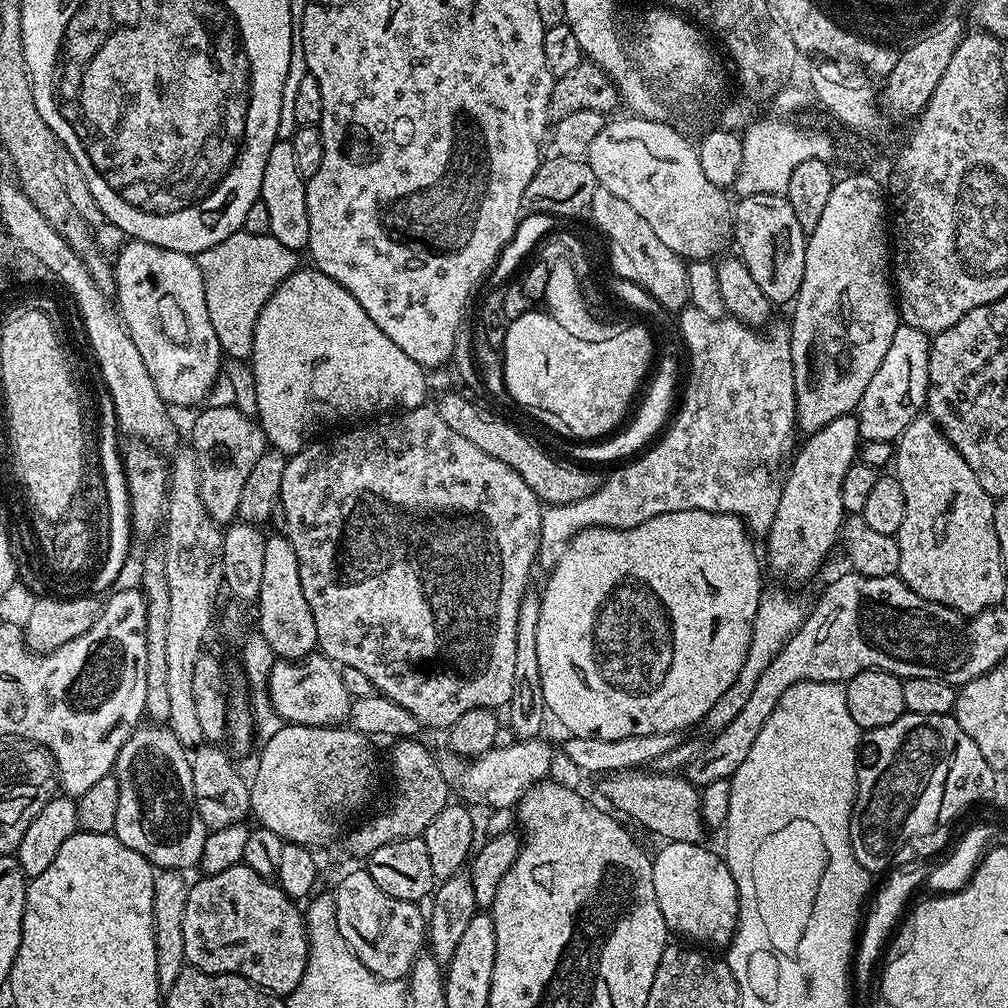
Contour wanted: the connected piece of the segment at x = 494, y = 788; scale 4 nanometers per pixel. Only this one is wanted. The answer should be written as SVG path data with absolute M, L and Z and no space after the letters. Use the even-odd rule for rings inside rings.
M544 738L516 740L511 743L501 743L486 754L471 757L467 762L455 752L444 750L444 753L439 753L438 756L442 778L446 778L449 789L455 795L457 792L461 796L457 797L465 805L481 804L484 808L511 809L527 788L540 783L549 775L554 755L554 749L544 741Z

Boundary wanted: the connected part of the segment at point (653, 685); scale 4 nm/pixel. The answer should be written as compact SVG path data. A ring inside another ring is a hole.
M678 510L678 511L677 511L677 512L671 512L671 513L670 513L670 514L658 514L658 518L650 518L650 519L649 519L649 520L647 520L647 521L646 521L646 522L642 522L642 523L641 523L641 524L639 524L639 525L638 525L638 526L634 526L634 527L633 527L633 528L584 528L584 529L583 529L583 530L581 530L581 531L580 531L580 532L579 532L579 533L578 533L578 535L576 535L576 536L573 536L573 537L572 537L572 539L571 539L571 540L569 540L569 541L568 541L568 543L567 543L567 545L566 545L566 547L565 547L565 550L564 550L564 552L563 552L563 554L562 554L562 555L561 555L561 556L560 556L560 557L559 557L559 558L558 558L558 562L557 562L557 563L556 563L556 565L555 565L555 566L553 566L553 567L552 567L552 568L551 568L551 570L550 570L550 571L549 571L549 572L548 572L548 573L547 573L547 576L548 576L548 581L546 581L546 582L545 582L545 584L544 584L544 592L543 592L543 591L541 591L541 592L540 592L540 593L539 593L539 597L540 597L540 613L539 613L539 614L538 614L538 668L539 668L539 669L540 669L540 671L541 671L541 686L542 686L542 694L543 694L543 695L544 695L544 703L545 703L545 705L546 705L546 708L547 708L547 711L548 711L548 712L549 712L549 713L551 713L551 715L552 715L552 712L553 712L553 714L554 714L554 715L556 715L556 720L557 720L557 722L558 722L558 723L560 723L560 724L561 724L561 726L562 726L562 727L564 727L564 728L565 728L565 730L566 730L566 731L568 731L568 734L571 734L571 735L572 735L572 736L581 736L581 737L582 737L582 738L606 738L606 739L607 739L607 740L613 740L613 739L614 739L614 738L634 738L634 737L635 737L635 736L637 736L637 735L638 735L638 734L666 734L666 733L667 733L667 732L679 732L679 733L683 733L683 732L684 732L684 731L685 731L685 729L684 729L684 728L688 728L688 727L690 727L690 726L691 726L691 724L693 724L693 726L696 726L696 725L699 725L699 724L700 724L700 722L701 722L701 720L702 720L702 719L703 719L703 717L704 717L704 716L705 716L705 715L706 715L706 714L707 714L707 711L708 711L708 710L710 710L710 709L711 709L711 708L712 708L712 707L713 707L713 706L714 706L714 702L718 702L718 698L721 698L721 696L722 696L722 694L725 694L725 692L726 692L726 690L729 690L729 688L730 688L730 686L731 686L731 684L732 684L732 683L733 683L733 682L734 682L734 680L735 680L735 679L736 679L736 678L738 678L738 674L739 674L739 671L740 671L740 669L741 669L741 668L742 668L742 664L743 664L743 663L744 663L744 661L745 661L745 660L746 660L746 656L747 656L747 651L748 651L748 649L750 649L750 642L751 642L751 632L752 632L752 627L753 627L753 626L754 626L754 618L755 618L755 615L756 615L756 613L757 613L757 612L758 612L758 608L759 608L759 600L760 600L760 596L761 596L761 593L762 593L762 585L761 585L761 586L760 586L760 564L761 564L761 568L762 568L762 560L761 560L761 557L760 557L760 560L759 560L759 558L758 558L758 557L756 557L756 548L755 548L755 546L754 546L754 545L752 545L752 543L754 543L754 540L753 540L753 537L752 537L752 536L751 536L751 535L750 535L750 533L749 533L749 531L748 531L748 528L747 528L747 527L746 527L746 525L744 525L744 521L742 521L742 520L739 520L739 519L738 519L738 517L737 517L737 516L731 516L731 515L730 515L730 514L722 514L722 513L721 513L721 512L707 512L707 511L706 511L706 510Z

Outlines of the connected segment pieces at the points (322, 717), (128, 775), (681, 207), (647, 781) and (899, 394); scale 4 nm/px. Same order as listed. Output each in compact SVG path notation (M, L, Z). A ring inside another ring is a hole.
M323 654L302 660L277 659L270 670L268 697L281 721L289 724L336 726L347 721L352 711L353 697L343 685L342 672Z
M141 722L118 750L114 834L130 850L142 854L156 870L195 869L202 858L209 829L195 806L190 756L160 722Z
M635 114L625 117L625 120L609 119L590 146L586 159L590 170L594 170L597 185L610 190L610 194L618 194L622 202L627 202L638 215L646 218L656 237L685 261L711 261L719 257L727 249L724 247L731 245L734 240L734 204L731 199L728 201L729 193L706 178L699 151L693 141L691 144L676 129L679 127Z
M633 770L609 775L600 792L613 804L617 813L625 812L644 828L649 828L664 842L701 843L705 838L706 825L700 819L700 788L683 775L657 772L655 770Z
M903 322L897 323L894 338L886 350L866 394L862 394L858 419L861 441L897 441L901 434L914 422L914 418L925 411L928 403L928 375L930 374L930 336Z

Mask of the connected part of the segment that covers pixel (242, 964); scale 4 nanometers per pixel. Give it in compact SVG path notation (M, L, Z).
M242 862L230 866L230 870L222 870L213 876L204 874L199 877L201 880L194 883L188 889L188 897L186 898L186 914L182 917L182 939L186 941L185 961L191 967L210 972L212 974L234 974L246 978L252 984L257 984L259 988L265 989L274 996L287 998L298 986L298 982L302 982L302 974L306 970L306 962L308 961L308 932L304 929L303 911L280 889L280 885L273 882L269 877L254 874L254 870L250 870Z

